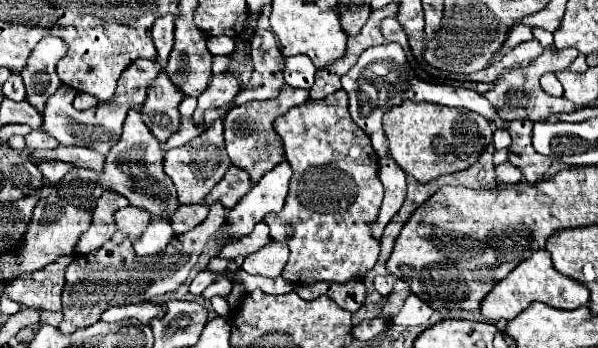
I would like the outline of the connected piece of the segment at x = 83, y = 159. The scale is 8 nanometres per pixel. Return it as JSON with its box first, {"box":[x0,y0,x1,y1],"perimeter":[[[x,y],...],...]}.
{"box":[31,147,105,173],"perimeter":[[[59,147],[53,151],[33,151],[31,153],[35,159],[59,159],[59,161],[67,161],[75,167],[83,167],[83,169],[91,169],[101,173],[105,157],[89,147]]]}

